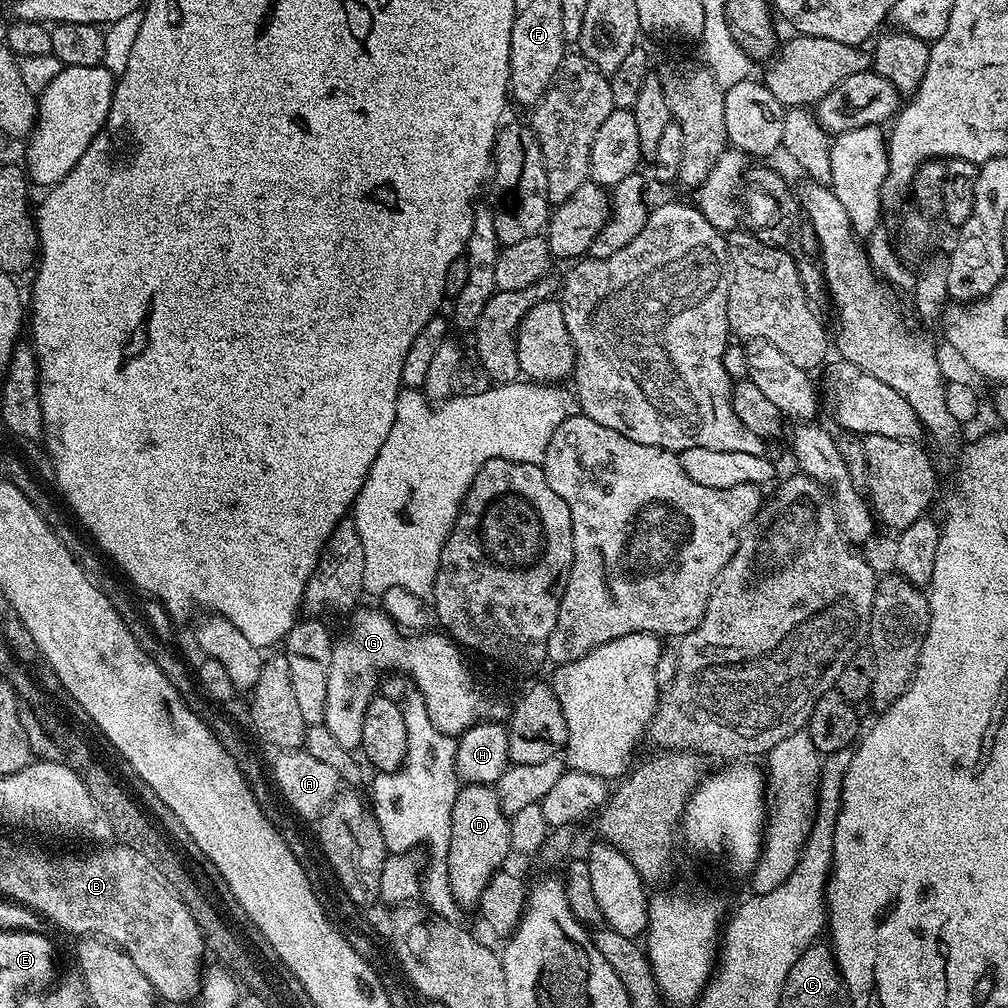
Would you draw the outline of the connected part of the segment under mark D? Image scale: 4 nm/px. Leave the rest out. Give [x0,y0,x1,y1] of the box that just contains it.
[448,784,512,909]

